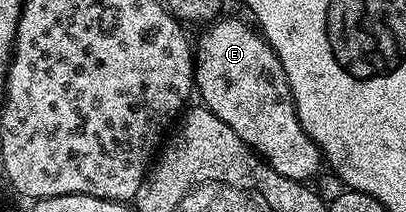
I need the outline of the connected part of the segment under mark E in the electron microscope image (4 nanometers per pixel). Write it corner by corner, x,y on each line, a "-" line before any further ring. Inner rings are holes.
226,16
214,21
204,31
208,32
200,38
199,44
197,40
194,87
197,89
197,96
203,99
200,100
202,107
217,114
217,118
221,118
221,122
225,122
229,130
233,130
233,134
241,138
241,142
248,144
256,156
263,157
273,170
277,170
277,174
300,182
314,181
320,175
319,167
324,167
323,154
311,141
309,134
305,134
297,118
289,78
285,78
285,70
277,54
250,23
247,25
235,16

